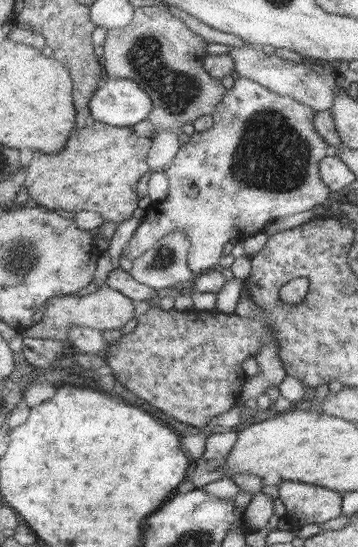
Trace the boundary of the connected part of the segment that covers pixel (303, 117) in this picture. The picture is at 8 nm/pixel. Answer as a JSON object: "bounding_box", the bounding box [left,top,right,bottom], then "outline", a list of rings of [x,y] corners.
{"bounding_box":[122,77,332,275],"outline":[[[239,77],[235,87],[224,95],[224,101],[216,108],[214,125],[207,131],[196,131],[182,147],[166,173],[170,180],[169,196],[163,202],[151,201],[145,210],[145,218],[130,244],[122,254],[135,260],[143,256],[169,233],[182,232],[192,242],[188,263],[194,274],[204,275],[209,268],[219,265],[221,250],[231,238],[242,240],[257,232],[281,216],[307,212],[325,204],[332,191],[320,175],[320,162],[331,154],[331,146],[316,131],[317,112],[295,98],[276,94],[246,77]]]}

